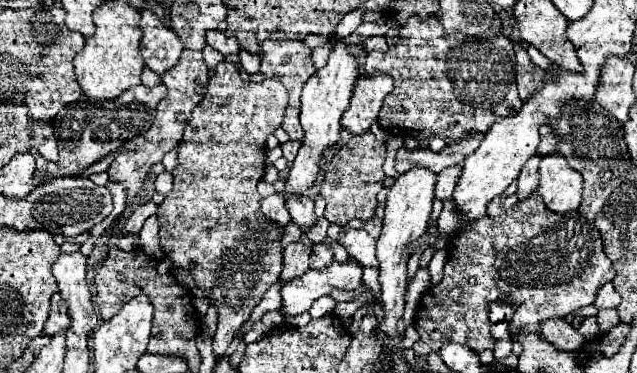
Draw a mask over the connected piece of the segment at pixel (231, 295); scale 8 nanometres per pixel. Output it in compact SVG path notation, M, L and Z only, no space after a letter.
M219 63L215 75L209 79L207 95L193 109L193 117L179 141L179 163L173 169L173 189L167 193L157 211L163 253L177 267L187 269L195 277L197 287L207 295L209 305L217 307L219 323L213 337L215 357L225 355L233 335L251 317L265 291L279 281L283 269L281 225L269 221L261 213L257 183L263 179L265 171L265 139L281 125L285 107L287 91L277 79L265 79L263 83L243 81L233 63Z

